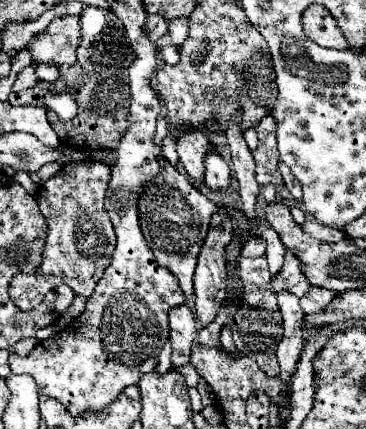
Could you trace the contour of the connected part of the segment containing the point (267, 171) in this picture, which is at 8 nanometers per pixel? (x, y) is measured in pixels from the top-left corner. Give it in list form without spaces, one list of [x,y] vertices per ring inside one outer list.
[[[266,115],[260,125],[256,127],[258,131],[258,149],[254,151],[254,161],[256,161],[256,179],[262,187],[266,185],[282,185],[282,175],[278,171],[278,149],[276,149],[276,121]]]

